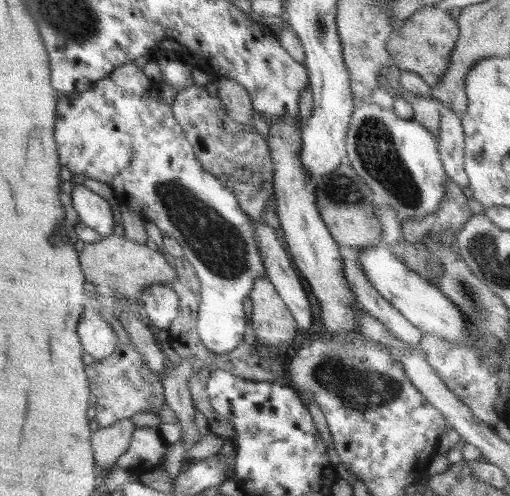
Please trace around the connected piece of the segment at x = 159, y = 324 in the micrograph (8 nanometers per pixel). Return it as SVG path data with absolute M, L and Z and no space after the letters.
M171 285L144 287L140 301L145 320L156 330L168 330L179 311L179 298Z

